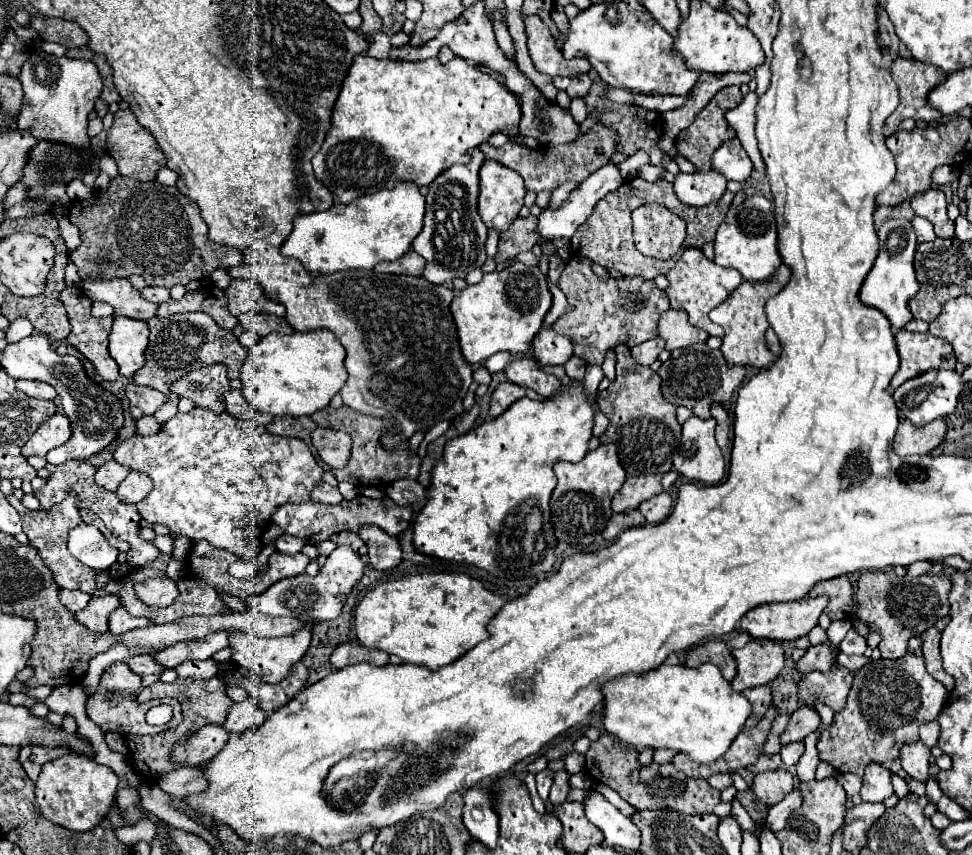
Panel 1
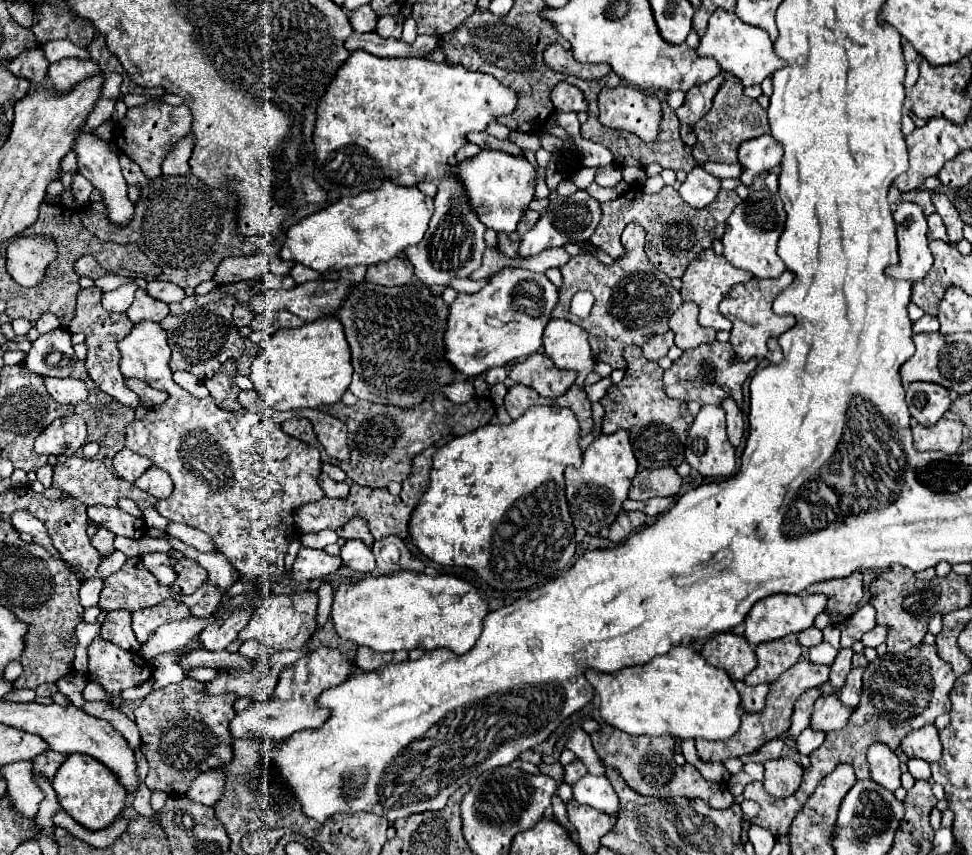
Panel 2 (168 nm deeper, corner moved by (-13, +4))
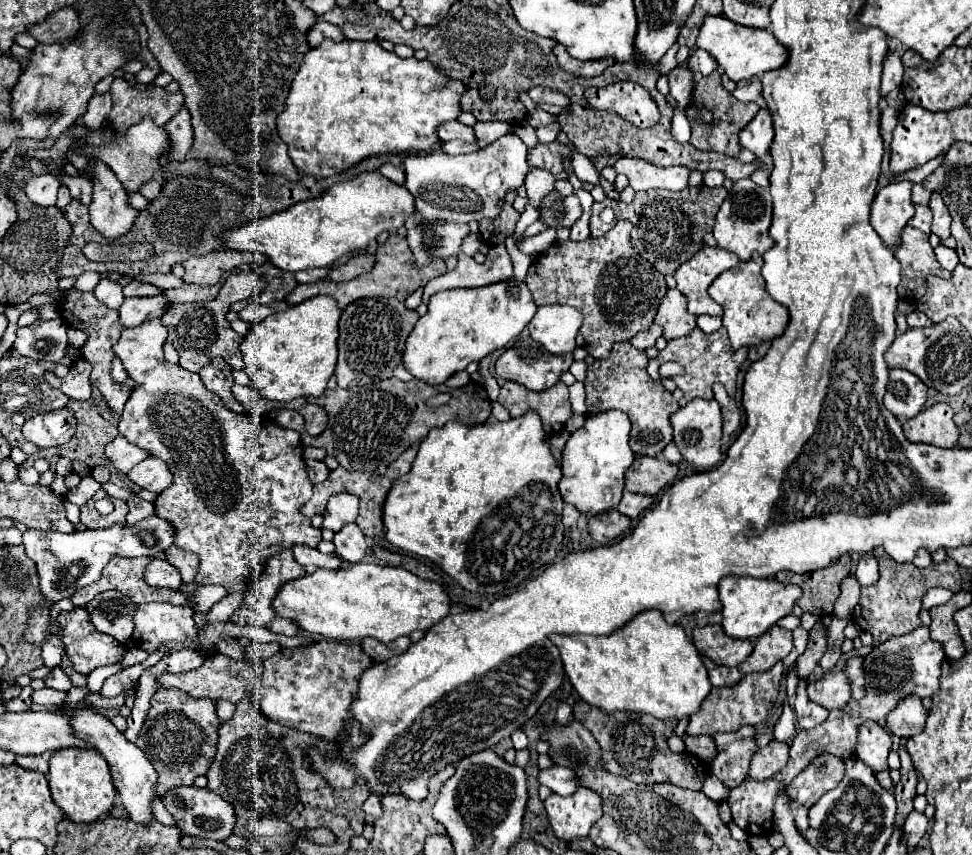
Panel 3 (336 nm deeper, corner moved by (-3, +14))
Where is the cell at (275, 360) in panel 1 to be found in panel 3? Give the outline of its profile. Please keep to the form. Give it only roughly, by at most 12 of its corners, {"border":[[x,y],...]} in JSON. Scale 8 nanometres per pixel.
{"border":[[315,296],[255,324],[251,386],[277,402],[321,396],[339,316]]}

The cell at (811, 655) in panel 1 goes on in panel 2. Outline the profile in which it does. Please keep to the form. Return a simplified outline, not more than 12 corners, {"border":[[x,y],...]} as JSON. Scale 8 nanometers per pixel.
{"border":[[807,660],[771,686],[761,712],[743,712],[729,740],[697,740],[703,762],[755,752],[789,730],[793,704],[829,680]]}

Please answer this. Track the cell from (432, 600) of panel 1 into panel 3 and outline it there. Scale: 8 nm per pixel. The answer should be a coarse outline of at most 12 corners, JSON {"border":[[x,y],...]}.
{"border":[[357,562],[273,608],[331,640],[393,642],[451,610],[439,582]]}

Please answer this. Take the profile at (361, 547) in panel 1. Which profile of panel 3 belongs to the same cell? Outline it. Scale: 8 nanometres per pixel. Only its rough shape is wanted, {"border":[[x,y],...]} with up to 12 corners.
{"border":[[351,494],[329,498],[323,528],[339,532],[355,522],[359,498]]}

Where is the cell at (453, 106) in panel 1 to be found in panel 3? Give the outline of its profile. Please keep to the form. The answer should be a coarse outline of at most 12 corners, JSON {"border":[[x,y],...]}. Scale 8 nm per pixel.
{"border":[[377,42],[303,60],[279,136],[305,176],[433,152],[469,86]]}

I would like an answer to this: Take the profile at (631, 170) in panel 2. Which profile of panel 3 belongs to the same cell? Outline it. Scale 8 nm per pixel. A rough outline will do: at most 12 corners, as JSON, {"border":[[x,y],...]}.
{"border":[[619,158],[613,168],[635,192],[649,188],[683,190],[687,166],[653,166]]}

